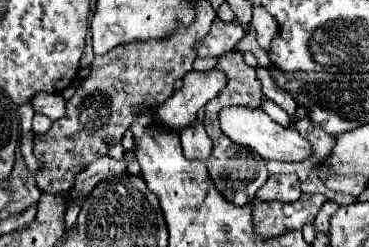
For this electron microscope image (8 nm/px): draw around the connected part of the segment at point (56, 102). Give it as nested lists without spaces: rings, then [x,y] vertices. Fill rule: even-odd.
[[[37,93],[37,97],[31,99],[31,105],[35,113],[47,115],[53,121],[65,115],[65,99],[59,93]]]

